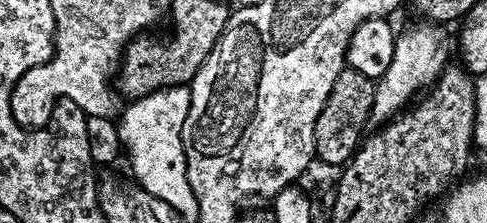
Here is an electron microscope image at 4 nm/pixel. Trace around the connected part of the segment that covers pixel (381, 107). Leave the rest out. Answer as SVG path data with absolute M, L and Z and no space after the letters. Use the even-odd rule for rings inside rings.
M419 23L412 29L407 29L395 38L395 50L393 51L393 63L389 63L389 71L385 71L383 77L378 78L375 86L375 98L371 108L371 121L386 123L404 112L426 90L435 84L448 68L447 61L453 57L453 41L447 38L447 33L442 24Z

